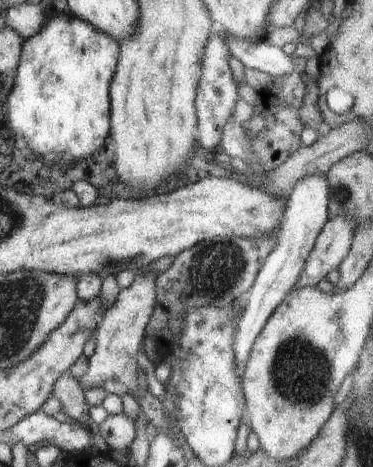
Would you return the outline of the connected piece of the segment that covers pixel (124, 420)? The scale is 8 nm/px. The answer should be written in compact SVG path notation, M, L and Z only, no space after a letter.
M123 412L115 415L108 415L106 420L94 427L95 433L103 436L106 446L110 451L123 451L133 448L136 436L134 421Z

